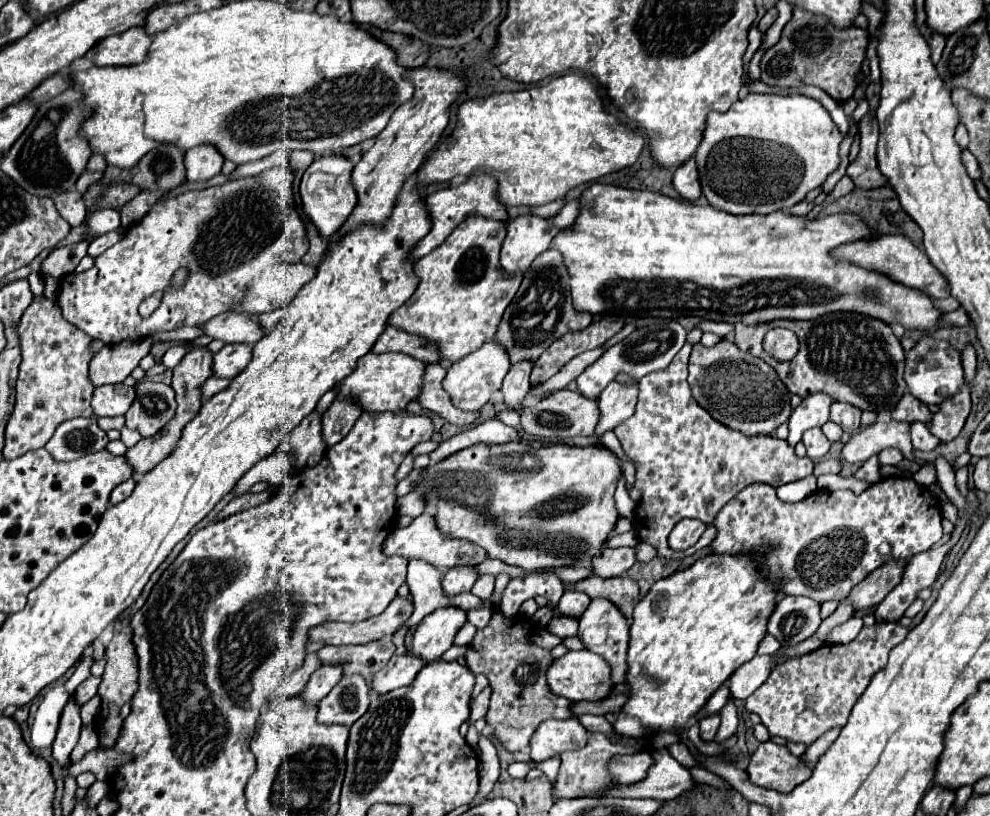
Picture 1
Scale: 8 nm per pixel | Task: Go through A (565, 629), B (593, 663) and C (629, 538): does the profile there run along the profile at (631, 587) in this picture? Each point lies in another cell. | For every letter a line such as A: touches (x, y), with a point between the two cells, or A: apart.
A: apart
B: apart
C: apart

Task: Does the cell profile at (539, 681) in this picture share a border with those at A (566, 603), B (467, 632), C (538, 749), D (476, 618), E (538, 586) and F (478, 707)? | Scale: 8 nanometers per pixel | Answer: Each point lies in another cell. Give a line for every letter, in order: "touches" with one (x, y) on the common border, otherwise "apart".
A: apart
B: touches (472, 638)
C: touches (543, 722)
D: touches (487, 622)
E: touches (505, 613)
F: touches (489, 700)

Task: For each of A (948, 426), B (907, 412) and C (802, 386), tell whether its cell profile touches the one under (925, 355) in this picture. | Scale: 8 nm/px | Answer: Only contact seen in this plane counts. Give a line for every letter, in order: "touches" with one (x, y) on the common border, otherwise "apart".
A: touches (952, 395)
B: touches (918, 399)
C: touches (903, 372)

